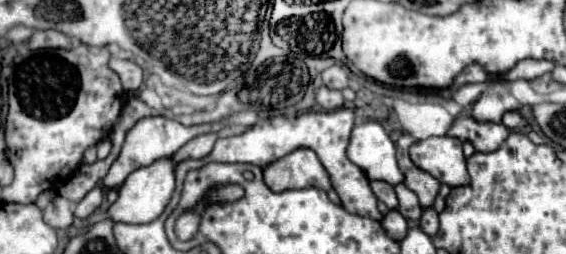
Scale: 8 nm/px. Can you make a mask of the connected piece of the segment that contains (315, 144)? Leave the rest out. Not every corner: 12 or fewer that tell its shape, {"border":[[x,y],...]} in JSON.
{"border":[[353,110],[261,120],[217,138],[205,162],[265,168],[297,148],[325,166],[347,212],[381,220],[369,180],[345,154]]}

